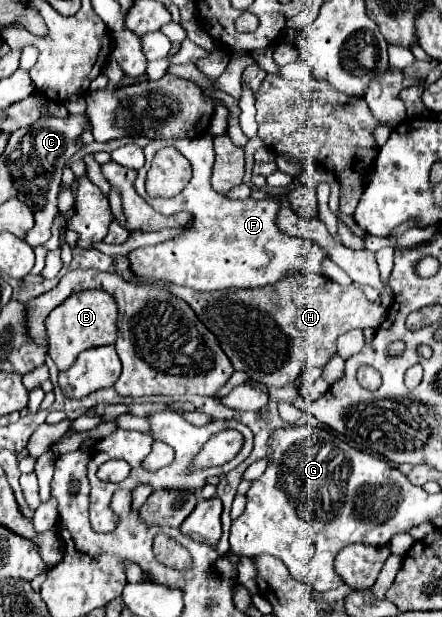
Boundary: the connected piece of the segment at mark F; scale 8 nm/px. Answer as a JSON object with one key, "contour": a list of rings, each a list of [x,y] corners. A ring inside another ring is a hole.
{"contour":[[[198,137],[198,139],[174,139],[174,141],[150,141],[144,147],[146,163],[138,171],[138,177],[134,181],[136,193],[152,205],[158,213],[176,213],[176,211],[190,211],[194,213],[192,227],[188,233],[154,245],[154,247],[142,247],[134,249],[128,259],[130,267],[136,275],[150,275],[158,279],[168,279],[176,285],[184,285],[196,291],[220,291],[220,289],[254,289],[264,287],[280,281],[282,277],[290,273],[310,273],[310,275],[324,275],[322,261],[328,257],[328,253],[310,239],[296,239],[286,237],[280,233],[280,229],[274,225],[274,213],[278,213],[276,201],[232,201],[224,195],[216,193],[210,185],[210,167],[214,165],[214,145],[212,137]],[[162,147],[176,147],[194,167],[194,175],[188,183],[188,187],[178,193],[172,199],[152,199],[148,197],[144,189],[146,171],[150,169],[150,161],[156,151]]]}

